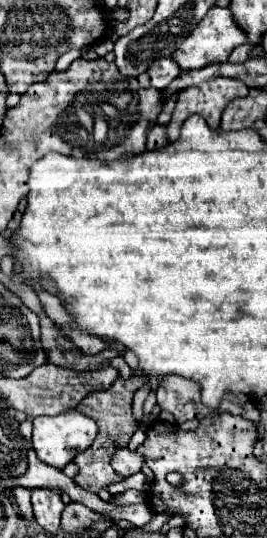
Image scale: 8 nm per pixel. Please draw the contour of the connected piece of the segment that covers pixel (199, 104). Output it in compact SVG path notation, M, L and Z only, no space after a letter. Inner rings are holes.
M215 77L203 85L183 89L177 97L177 107L167 125L169 143L179 137L181 125L191 113L199 113L211 127L219 127L225 105L235 97L245 97L247 89L249 87L243 81L231 77Z

